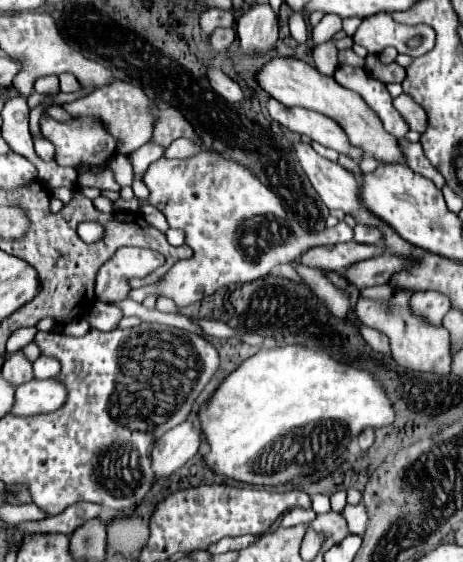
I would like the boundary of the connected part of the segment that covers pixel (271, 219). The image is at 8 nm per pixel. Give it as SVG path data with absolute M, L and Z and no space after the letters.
M197 155L191 159L159 159L151 163L143 175L145 185L151 191L147 203L157 207L167 217L167 223L171 227L179 227L185 231L187 245L193 249L193 259L183 259L175 263L167 271L167 275L155 285L131 289L129 299L139 303L149 293L155 293L161 297L171 297L177 303L177 307L187 307L215 293L223 285L259 279L267 275L275 265L299 259L299 255L303 255L303 251L311 247L337 245L353 239L353 229L345 221L339 221L335 227L329 227L321 233L305 233L295 221L287 219L287 213L273 191L269 191L249 169L233 161L227 161L221 155Z

